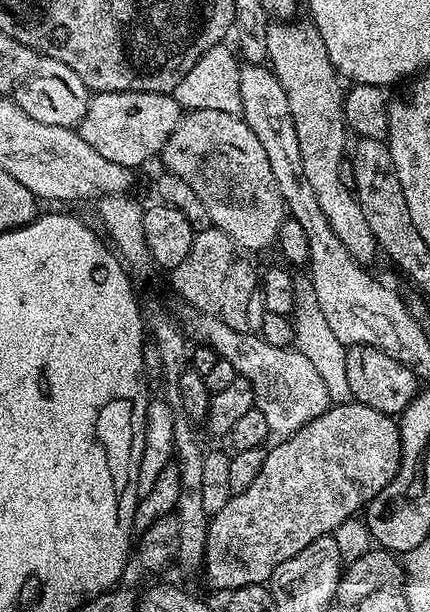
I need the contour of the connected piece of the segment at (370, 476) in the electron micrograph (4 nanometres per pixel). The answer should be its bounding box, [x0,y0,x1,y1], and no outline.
[202,402,400,590]

